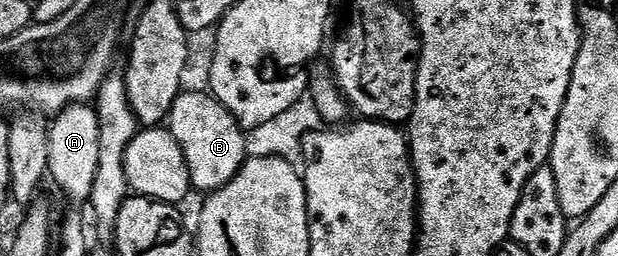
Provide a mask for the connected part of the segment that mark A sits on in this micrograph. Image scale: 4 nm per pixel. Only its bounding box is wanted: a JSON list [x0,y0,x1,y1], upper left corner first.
[48,104,99,205]

